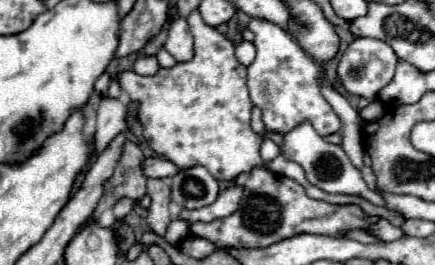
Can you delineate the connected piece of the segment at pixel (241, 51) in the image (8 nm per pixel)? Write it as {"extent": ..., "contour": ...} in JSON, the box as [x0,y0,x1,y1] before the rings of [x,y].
{"extent":[236,41,254,67],"contour":[[[242,41],[240,45],[236,45],[236,59],[248,67],[252,61],[254,61],[254,45],[248,43],[248,41]]]}

